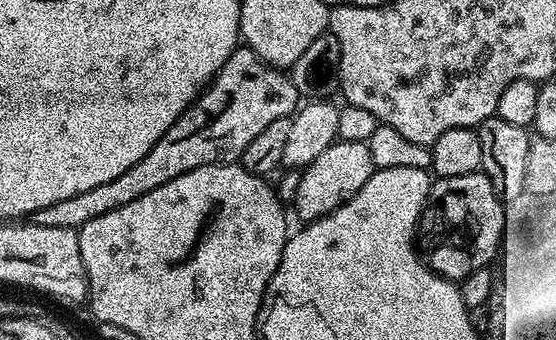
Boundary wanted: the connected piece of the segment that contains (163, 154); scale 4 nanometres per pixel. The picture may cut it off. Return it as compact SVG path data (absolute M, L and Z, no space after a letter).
M238 47L226 59L226 63L219 73L212 78L207 89L192 102L187 111L172 124L170 131L134 163L118 179L110 179L110 183L102 183L99 187L90 187L90 191L82 191L82 195L70 195L70 199L62 199L59 203L50 203L50 207L42 207L42 211L31 214L31 224L38 227L66 227L67 229L80 230L90 219L98 219L98 215L106 215L106 211L115 211L118 207L123 207L126 203L131 203L141 195L146 195L146 191L154 191L154 187L162 187L162 183L170 183L170 179L178 179L186 171L194 171L203 165L223 165L225 163L239 162L242 151L250 147L250 143L259 133L265 129L269 123L274 123L274 119L292 117L302 98L300 92L292 82L291 76L285 70L276 68L275 65L268 65L252 49Z

